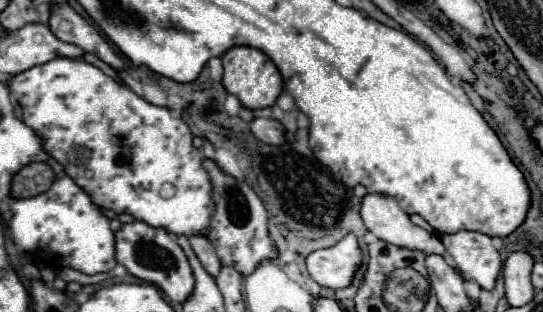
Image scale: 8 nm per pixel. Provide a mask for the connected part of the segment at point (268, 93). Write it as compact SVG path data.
M233 46L221 56L221 60L223 60L223 70L225 70L223 86L229 94L235 94L245 108L259 110L265 106L273 106L279 94L283 92L281 74L277 72L269 56L265 56L261 50L249 48L249 46Z

